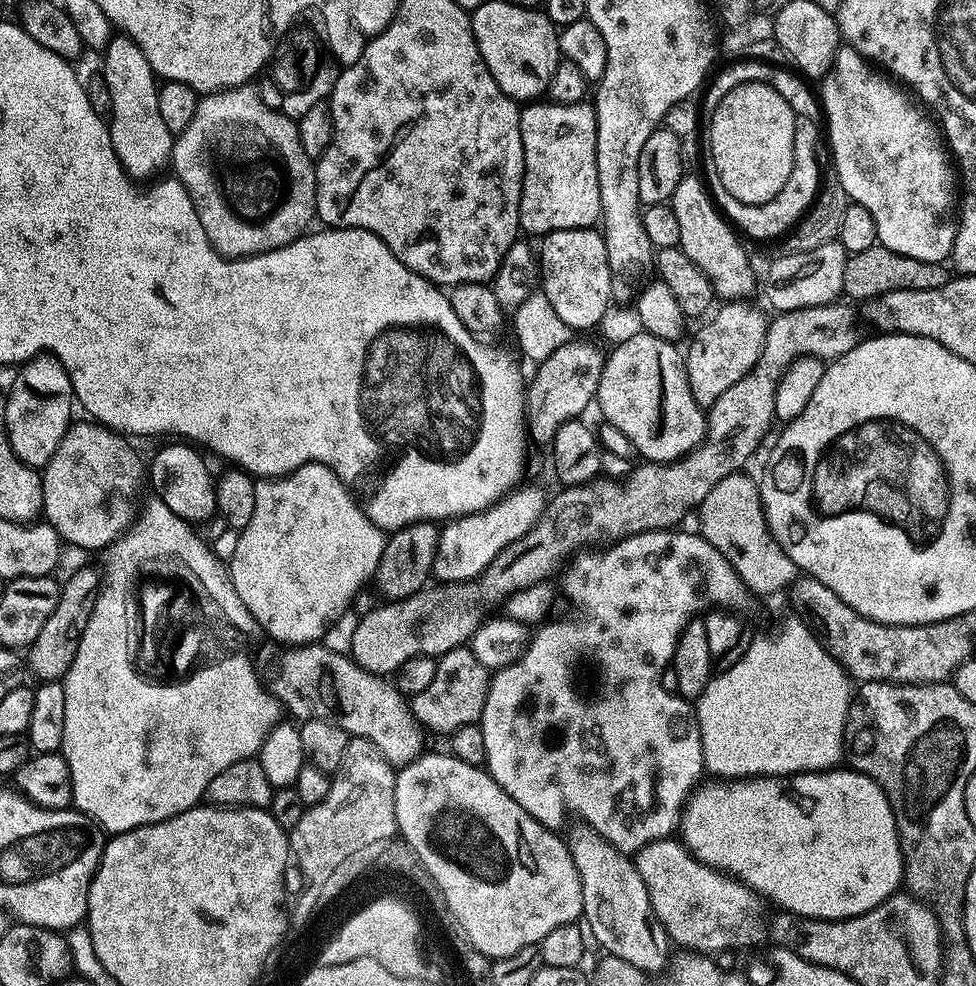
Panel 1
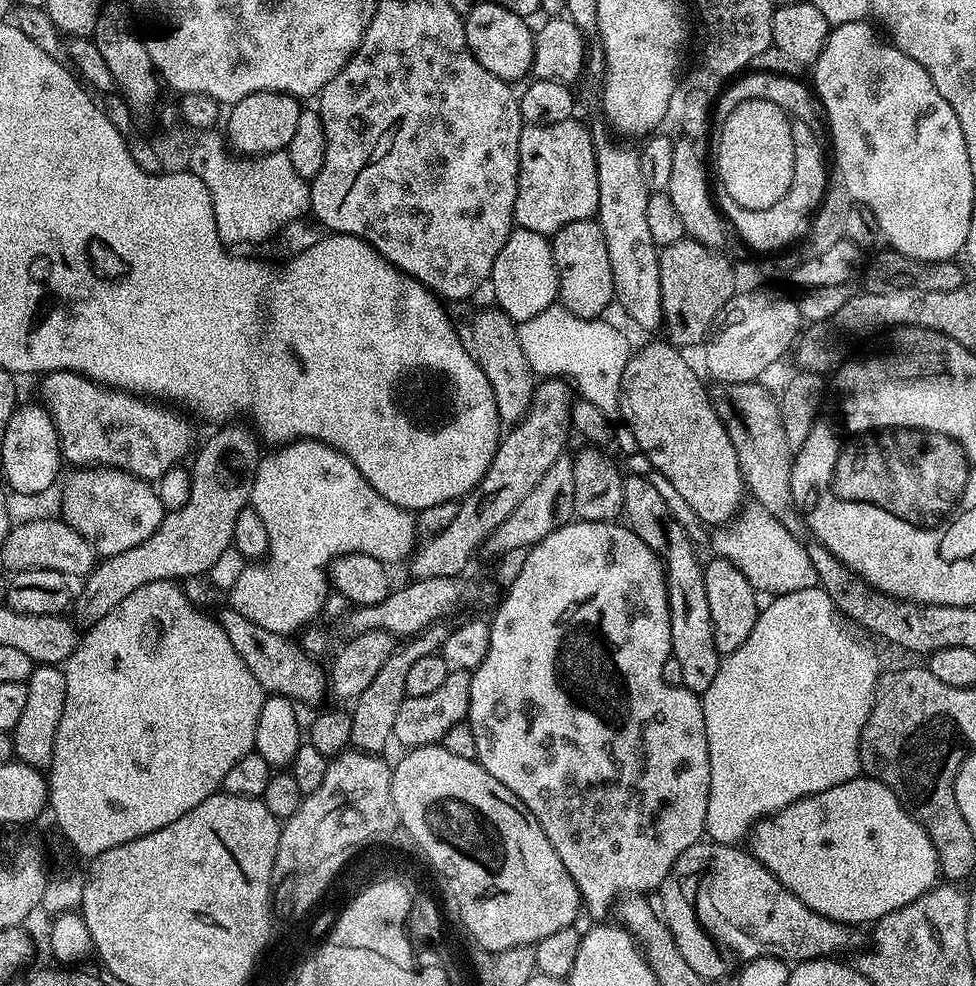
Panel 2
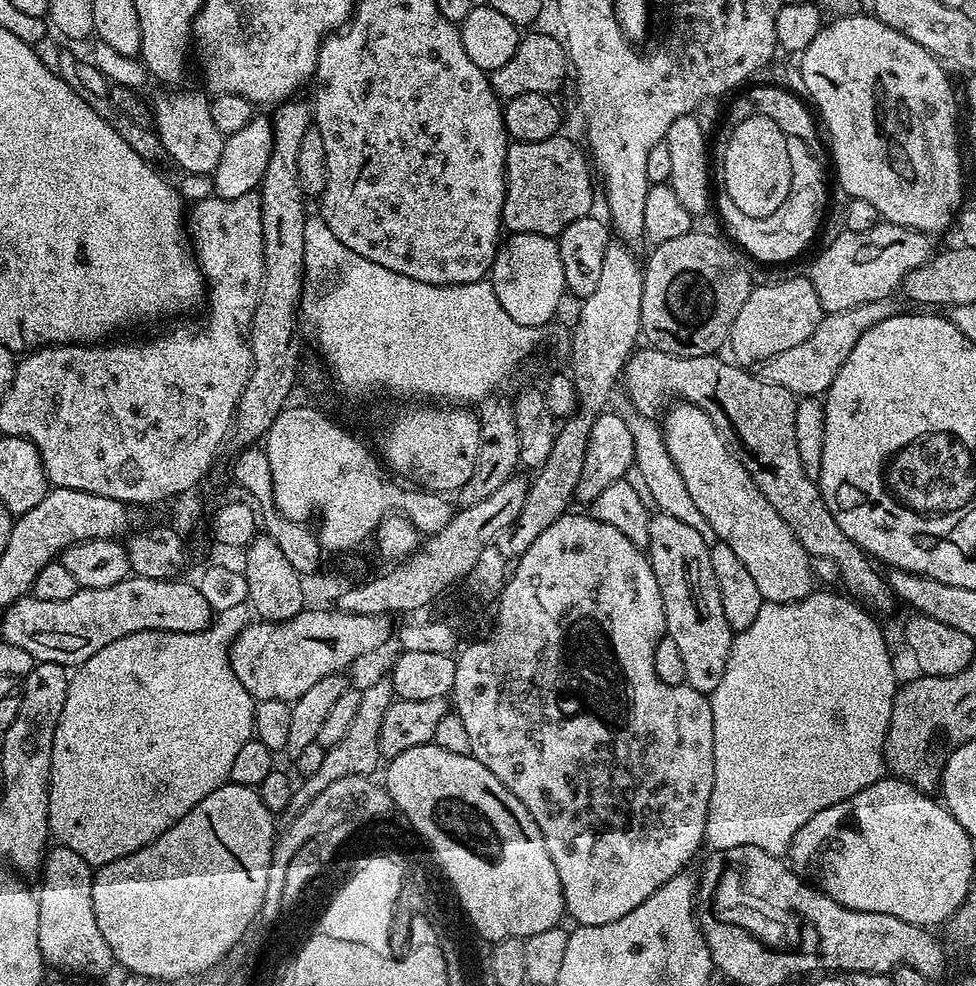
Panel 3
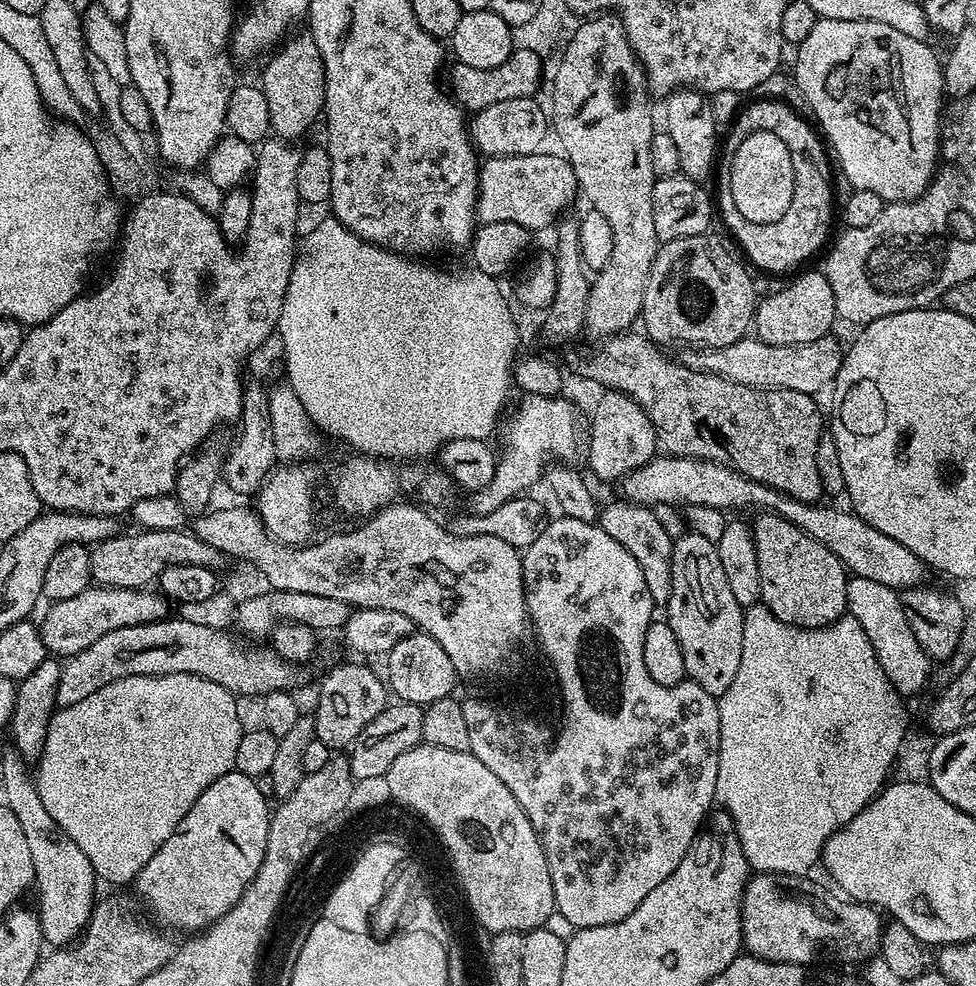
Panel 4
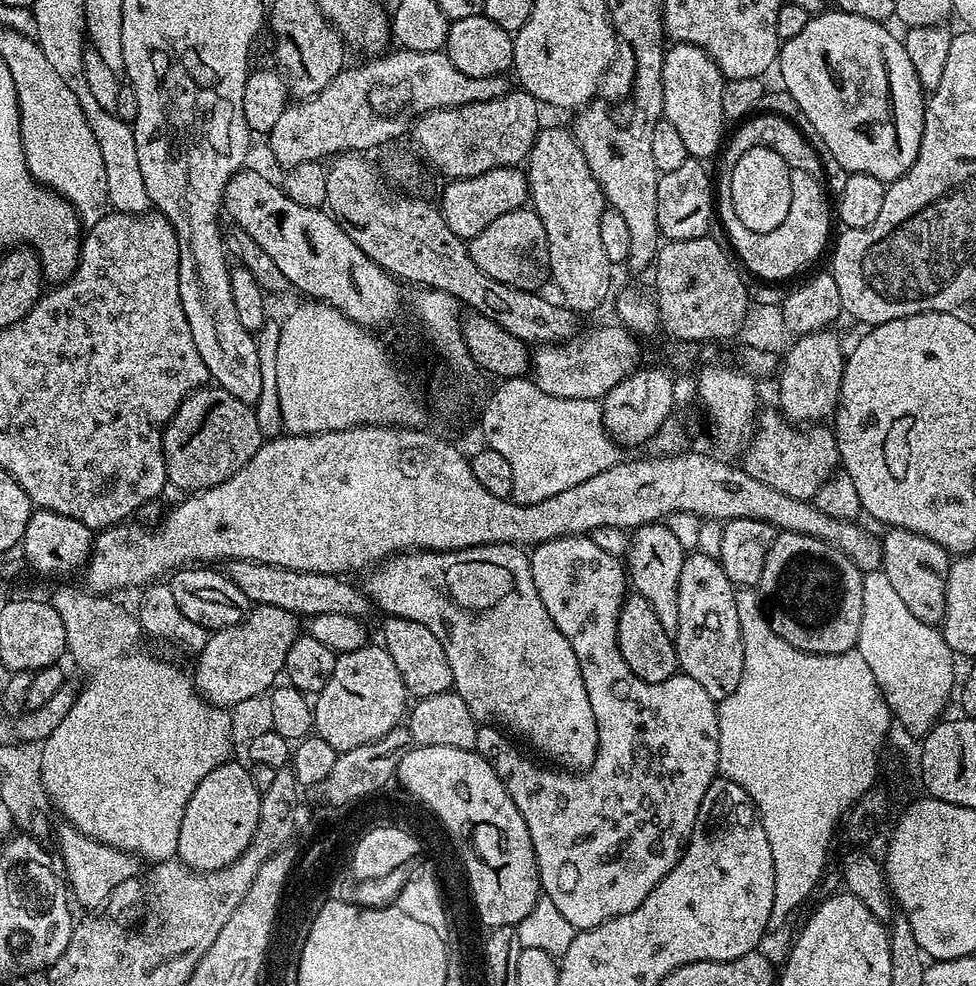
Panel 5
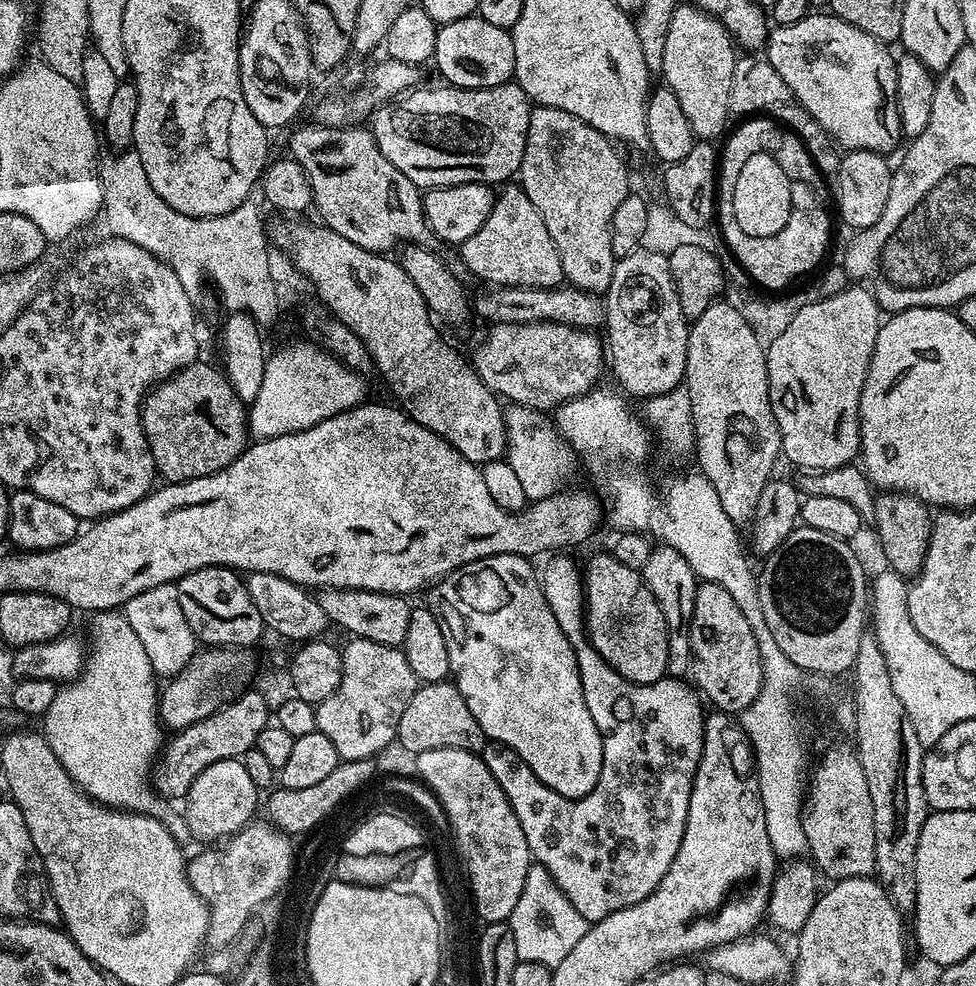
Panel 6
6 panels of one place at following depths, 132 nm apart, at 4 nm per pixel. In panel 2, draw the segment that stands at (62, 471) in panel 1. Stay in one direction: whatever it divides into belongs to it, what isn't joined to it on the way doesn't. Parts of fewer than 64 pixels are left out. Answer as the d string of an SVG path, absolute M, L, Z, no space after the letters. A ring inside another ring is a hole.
M93 466L76 468L73 473L60 496L59 515L64 523L89 540L101 557L122 554L122 550L146 542L158 530L165 508L149 481L139 480L120 468Z

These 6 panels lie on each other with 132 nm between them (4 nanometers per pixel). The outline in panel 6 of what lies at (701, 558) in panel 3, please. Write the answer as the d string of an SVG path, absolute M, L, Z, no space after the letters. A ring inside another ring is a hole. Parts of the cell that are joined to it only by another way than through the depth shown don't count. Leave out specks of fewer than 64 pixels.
M700 582L696 585L696 597L694 598L694 614L688 629L692 642L692 667L690 676L693 676L695 687L702 693L703 699L713 709L729 714L745 712L758 698L762 678L762 658L758 654L758 642L754 638L754 630L750 630L750 622L738 610L738 602L730 598L727 590L722 590L714 582Z

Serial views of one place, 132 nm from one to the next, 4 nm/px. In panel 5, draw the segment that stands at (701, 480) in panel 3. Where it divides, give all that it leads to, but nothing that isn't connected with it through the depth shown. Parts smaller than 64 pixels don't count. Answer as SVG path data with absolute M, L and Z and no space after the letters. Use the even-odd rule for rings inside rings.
M780 532L766 554L758 595L778 638L786 638L786 642L790 642L790 646L798 646L798 650L814 654L842 654L853 651L858 642L858 630L862 626L863 581L864 573L840 549L806 534Z

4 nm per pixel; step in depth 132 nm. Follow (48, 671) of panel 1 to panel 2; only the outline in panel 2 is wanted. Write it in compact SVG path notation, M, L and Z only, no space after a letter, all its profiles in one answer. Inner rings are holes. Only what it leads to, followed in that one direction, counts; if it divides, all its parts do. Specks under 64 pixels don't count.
M228 422L195 453L190 464L192 485L186 504L173 512L165 511L162 522L146 542L122 550L122 554L103 557L92 573L83 577L84 593L77 595L74 609L87 622L103 618L122 598L150 582L185 582L191 576L208 574L222 552L233 547L232 535L238 514L249 507L256 467L260 465L262 444L251 427Z

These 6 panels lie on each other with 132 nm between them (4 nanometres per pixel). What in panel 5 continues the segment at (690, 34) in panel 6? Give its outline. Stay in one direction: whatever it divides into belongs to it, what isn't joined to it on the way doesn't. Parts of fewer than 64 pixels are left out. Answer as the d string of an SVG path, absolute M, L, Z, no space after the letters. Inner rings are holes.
M673 43L665 51L662 66L663 119L676 127L689 157L711 161L721 151L726 140L726 121L722 114L722 90L724 76L718 70L714 58L704 48L693 44Z

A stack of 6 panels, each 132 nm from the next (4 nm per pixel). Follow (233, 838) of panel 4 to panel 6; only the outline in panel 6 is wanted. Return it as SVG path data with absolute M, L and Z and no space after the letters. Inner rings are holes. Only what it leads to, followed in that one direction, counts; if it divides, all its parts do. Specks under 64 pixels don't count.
M243 759L214 762L194 779L186 797L188 805L182 809L182 815L197 841L220 842L235 836L255 817L252 815L256 812L256 797L257 788Z

